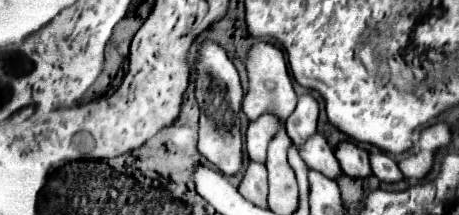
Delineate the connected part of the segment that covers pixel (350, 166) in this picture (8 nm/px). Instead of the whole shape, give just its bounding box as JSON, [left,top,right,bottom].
[334,142,372,178]

